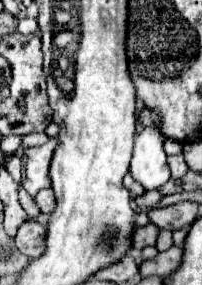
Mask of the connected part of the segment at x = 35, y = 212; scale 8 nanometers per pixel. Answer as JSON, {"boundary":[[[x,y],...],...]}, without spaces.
{"boundary":[[[19,188],[19,202],[21,202],[21,206],[23,206],[23,210],[31,216],[31,218],[37,218],[39,216],[39,208],[35,206],[35,202],[33,202],[33,198],[23,190],[23,188]]]}

